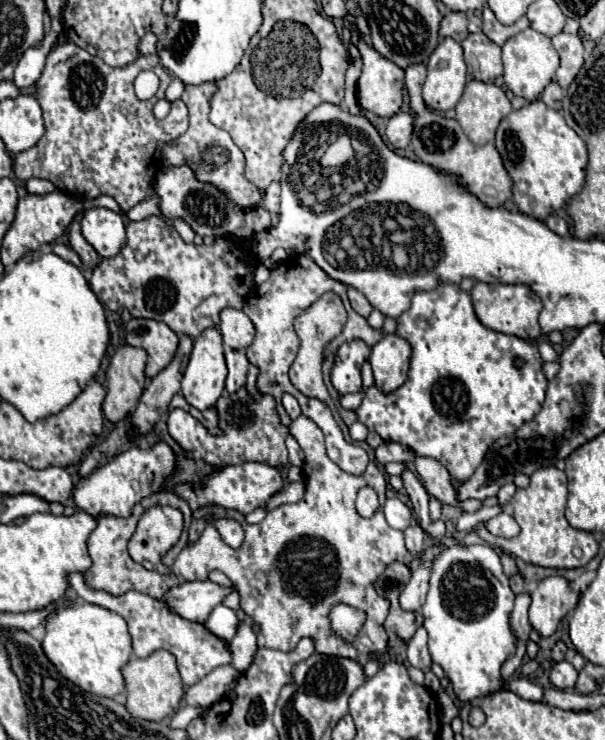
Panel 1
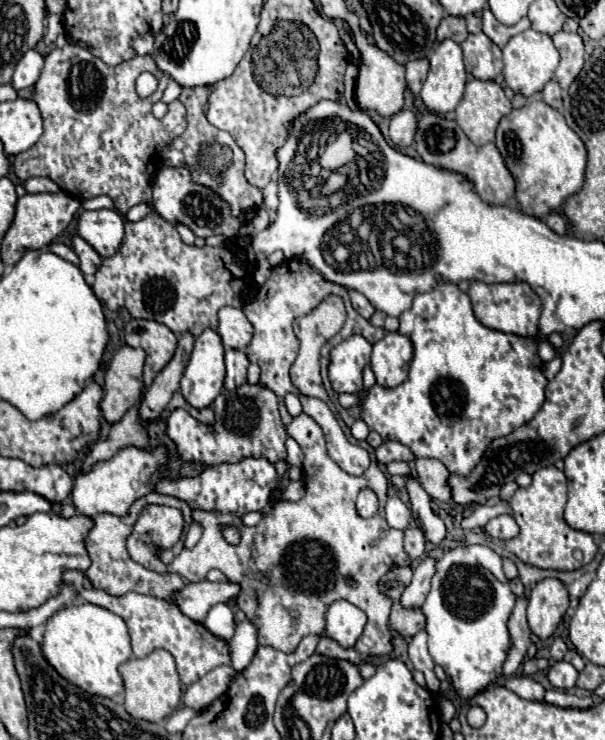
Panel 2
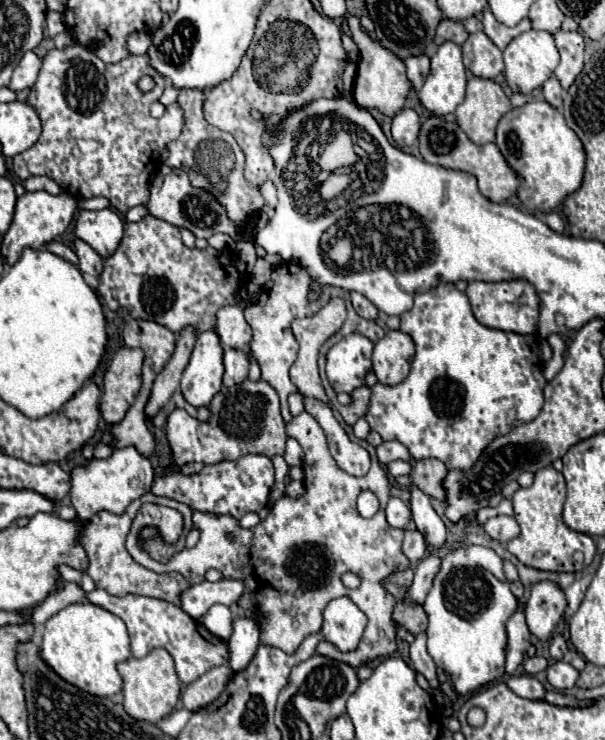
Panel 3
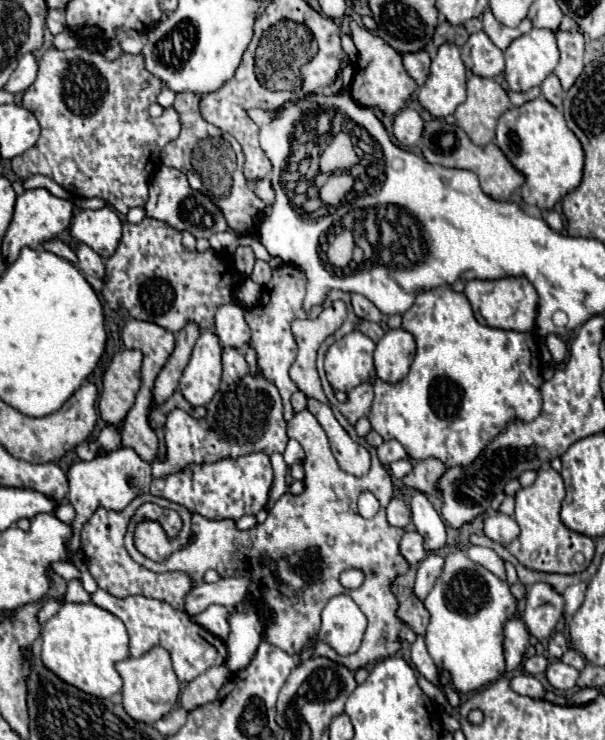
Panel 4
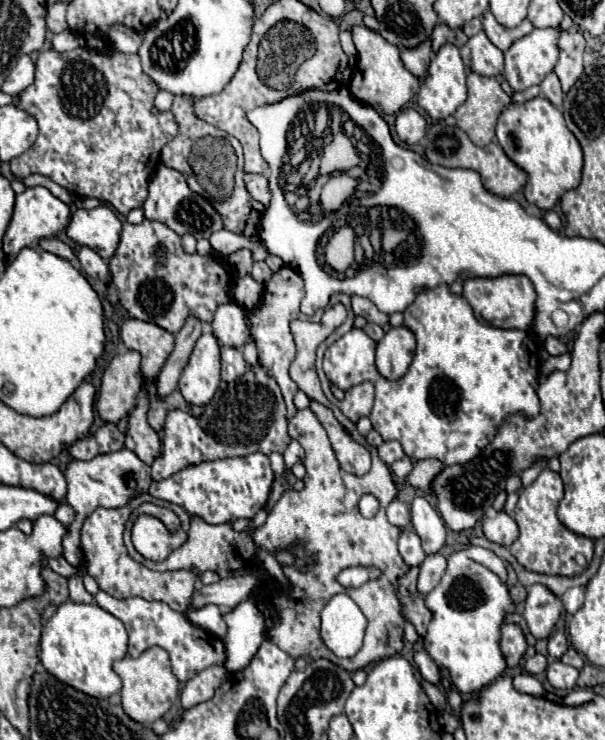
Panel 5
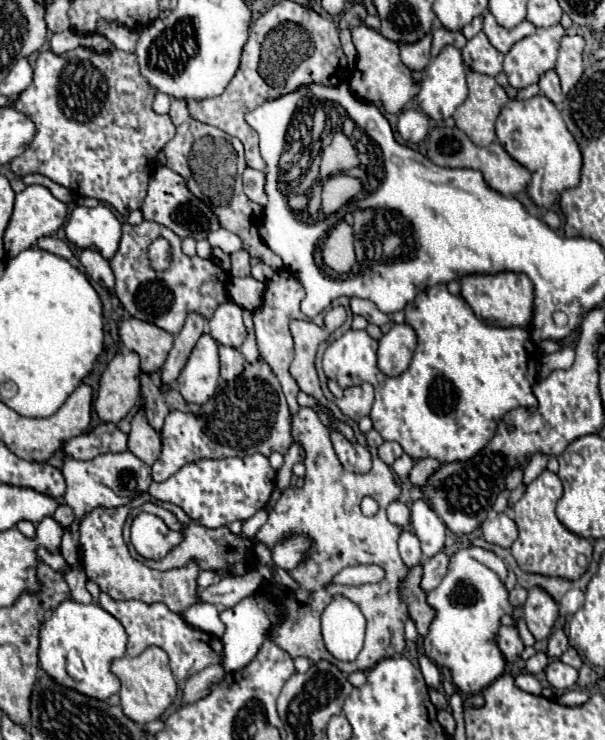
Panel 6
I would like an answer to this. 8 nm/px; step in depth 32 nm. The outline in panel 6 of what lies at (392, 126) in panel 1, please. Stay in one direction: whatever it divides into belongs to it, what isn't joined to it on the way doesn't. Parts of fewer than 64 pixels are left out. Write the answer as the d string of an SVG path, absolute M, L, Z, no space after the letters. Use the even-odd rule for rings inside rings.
M410 108L404 110L398 116L398 126L396 126L398 134L402 136L402 140L406 142L414 142L418 144L420 140L424 140L424 136L428 134L428 118L424 114L420 114L418 110Z

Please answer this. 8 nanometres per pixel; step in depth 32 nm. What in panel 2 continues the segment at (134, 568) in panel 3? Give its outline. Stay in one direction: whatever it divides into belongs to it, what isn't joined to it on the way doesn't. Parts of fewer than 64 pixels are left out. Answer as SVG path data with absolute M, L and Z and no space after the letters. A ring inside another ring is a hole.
M150 492L148 496L140 498L132 508L128 516L112 516L112 514L100 514L94 516L94 528L90 530L88 538L86 538L86 550L92 558L92 566L88 568L88 578L92 582L92 588L100 588L112 596L124 596L126 592L138 592L138 594L148 594L154 598L162 598L162 600L170 600L170 594L176 592L176 588L182 588L184 582L180 576L176 574L158 574L152 570L146 570L144 566L136 564L128 552L126 552L126 538L132 534L134 530L134 522L138 518L138 514L142 512L142 508L146 504L164 504L164 506L172 506L178 508L184 514L184 524L192 524L192 510L186 502L174 498L174 496L166 496L166 494L156 494Z

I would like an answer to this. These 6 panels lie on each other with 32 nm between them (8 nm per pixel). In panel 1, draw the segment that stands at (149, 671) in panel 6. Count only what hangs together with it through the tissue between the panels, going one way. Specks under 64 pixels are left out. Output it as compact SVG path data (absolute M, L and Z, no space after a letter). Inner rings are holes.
M156 650L148 658L132 658L122 668L126 690L128 690L128 702L126 708L132 716L152 722L162 722L166 716L172 716L174 710L178 710L180 700L184 696L184 686L180 672L176 668L176 658L168 650Z

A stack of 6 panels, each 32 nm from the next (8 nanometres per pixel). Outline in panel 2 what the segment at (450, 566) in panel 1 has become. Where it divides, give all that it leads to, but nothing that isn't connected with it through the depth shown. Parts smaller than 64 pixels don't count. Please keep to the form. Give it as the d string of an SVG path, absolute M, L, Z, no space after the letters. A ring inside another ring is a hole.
M456 546L436 560L432 588L422 606L432 660L444 668L462 700L500 684L502 664L512 648L508 618L516 596L502 574L500 556L488 546Z

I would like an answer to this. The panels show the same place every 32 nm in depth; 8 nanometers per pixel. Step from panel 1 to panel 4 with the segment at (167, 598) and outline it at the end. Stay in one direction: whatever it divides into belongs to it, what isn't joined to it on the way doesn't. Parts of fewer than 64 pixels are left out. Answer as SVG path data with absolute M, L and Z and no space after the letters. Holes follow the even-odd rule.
M220 578L214 584L202 582L184 596L184 608L190 616L204 612L212 604L222 604L228 610L238 606L248 590L248 578Z

